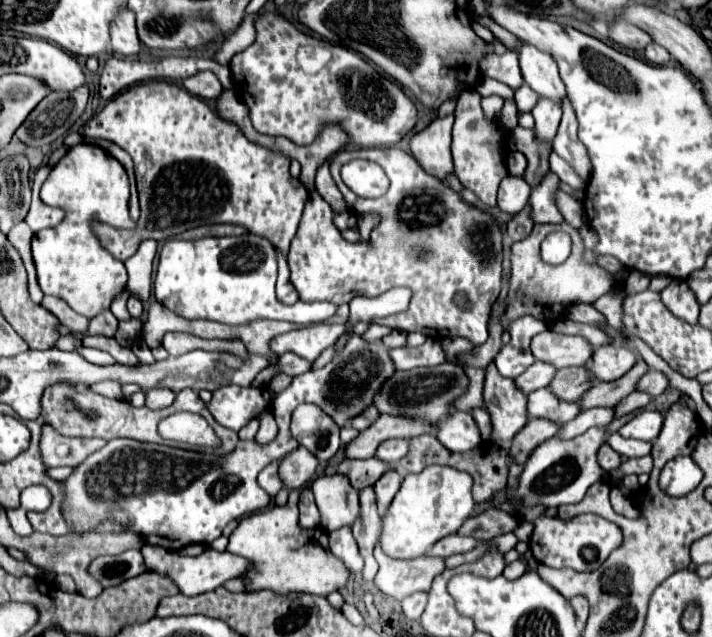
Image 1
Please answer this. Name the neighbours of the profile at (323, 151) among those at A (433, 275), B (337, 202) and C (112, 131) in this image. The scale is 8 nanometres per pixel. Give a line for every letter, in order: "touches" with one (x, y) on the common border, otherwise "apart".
A: touches (338, 151)
B: touches (315, 173)
C: touches (282, 153)

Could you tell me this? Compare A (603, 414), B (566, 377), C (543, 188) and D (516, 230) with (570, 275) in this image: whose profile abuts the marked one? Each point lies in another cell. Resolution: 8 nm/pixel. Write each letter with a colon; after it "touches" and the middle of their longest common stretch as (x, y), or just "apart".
A: apart
B: apart
C: touches (548, 223)
D: touches (524, 237)

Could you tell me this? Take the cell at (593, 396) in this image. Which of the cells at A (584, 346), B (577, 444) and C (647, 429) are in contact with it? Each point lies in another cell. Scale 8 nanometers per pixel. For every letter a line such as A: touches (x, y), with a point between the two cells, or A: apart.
A: apart
B: apart
C: apart

